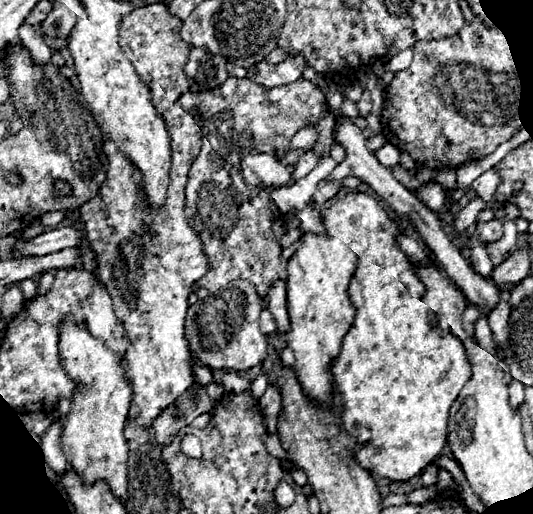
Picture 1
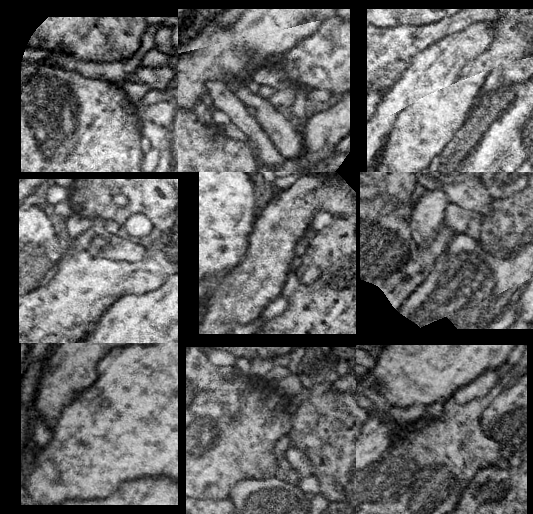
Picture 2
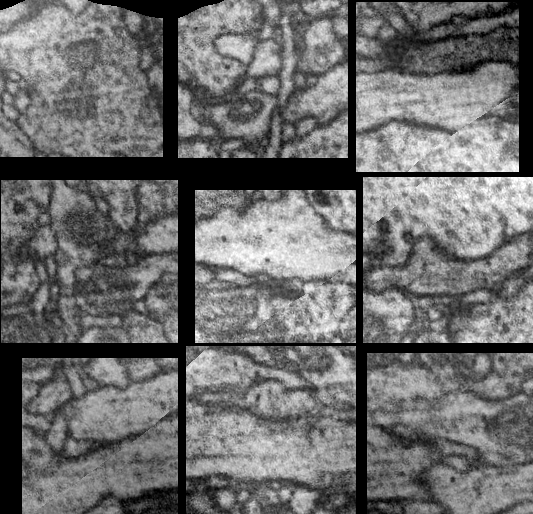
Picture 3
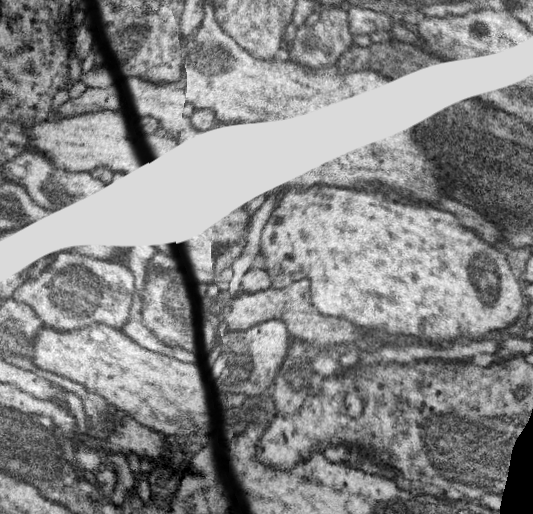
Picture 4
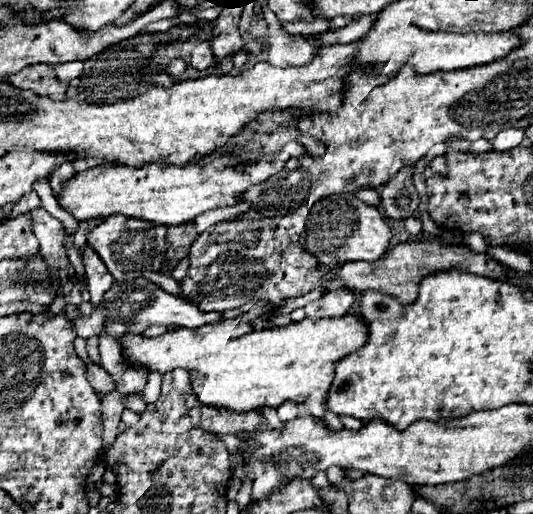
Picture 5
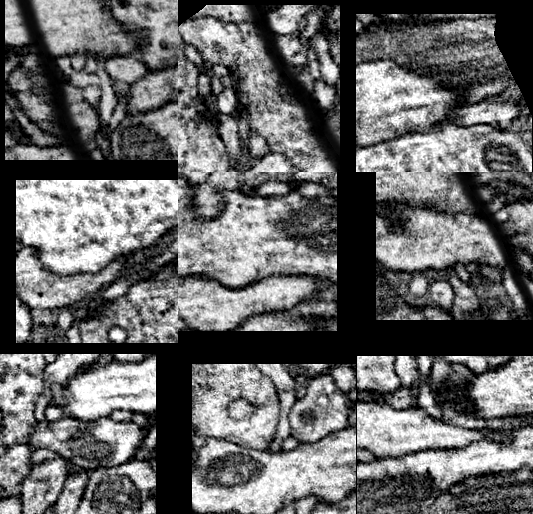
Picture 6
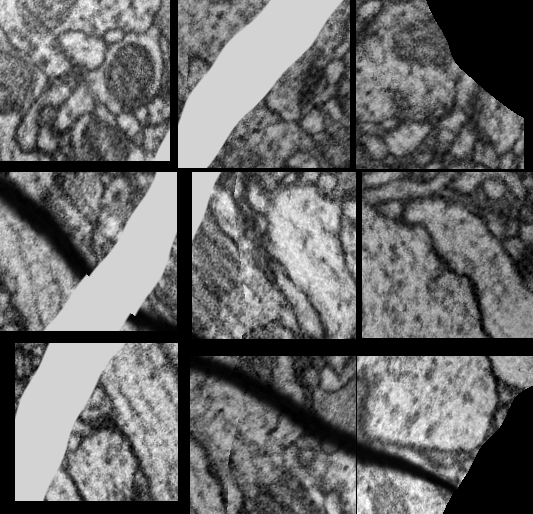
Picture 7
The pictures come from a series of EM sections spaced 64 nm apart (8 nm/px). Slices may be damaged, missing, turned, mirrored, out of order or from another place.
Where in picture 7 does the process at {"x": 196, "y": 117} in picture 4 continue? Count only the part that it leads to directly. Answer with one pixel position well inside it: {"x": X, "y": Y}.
{"x": 326, "y": 183}

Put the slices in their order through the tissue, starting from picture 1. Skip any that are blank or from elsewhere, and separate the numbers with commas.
1, 2, 7, 3, 5, 6, 4

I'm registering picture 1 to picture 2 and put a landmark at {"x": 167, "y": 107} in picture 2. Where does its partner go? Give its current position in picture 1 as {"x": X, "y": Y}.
{"x": 433, "y": 198}

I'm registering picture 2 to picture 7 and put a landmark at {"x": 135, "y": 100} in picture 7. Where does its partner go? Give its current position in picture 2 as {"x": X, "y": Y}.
{"x": 296, "y": 506}

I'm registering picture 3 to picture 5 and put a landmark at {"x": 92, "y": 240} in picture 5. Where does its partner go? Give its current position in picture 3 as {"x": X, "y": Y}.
{"x": 95, "y": 373}

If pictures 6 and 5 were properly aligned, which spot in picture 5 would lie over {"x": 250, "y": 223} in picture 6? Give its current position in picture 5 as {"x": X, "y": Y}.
{"x": 436, "y": 121}

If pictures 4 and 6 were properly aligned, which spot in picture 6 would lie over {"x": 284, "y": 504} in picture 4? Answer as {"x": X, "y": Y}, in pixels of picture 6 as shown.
{"x": 232, "y": 253}

